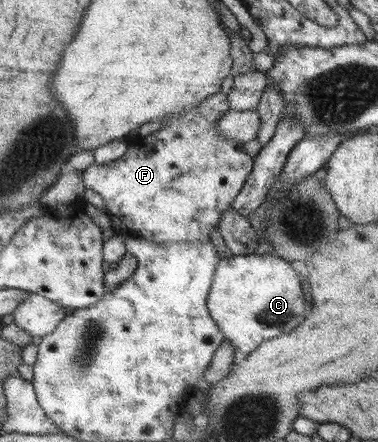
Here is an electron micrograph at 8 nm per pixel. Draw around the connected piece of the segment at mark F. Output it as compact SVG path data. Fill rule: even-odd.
M222 91L211 95L195 107L185 108L177 115L163 117L163 129L138 138L138 143L129 145L126 154L107 164L93 164L83 172L83 185L101 195L108 213L121 220L130 235L151 242L187 243L188 241L210 241L213 229L218 229L221 216L245 186L253 169L254 158L237 143L215 131L221 116L230 111L228 97Z

